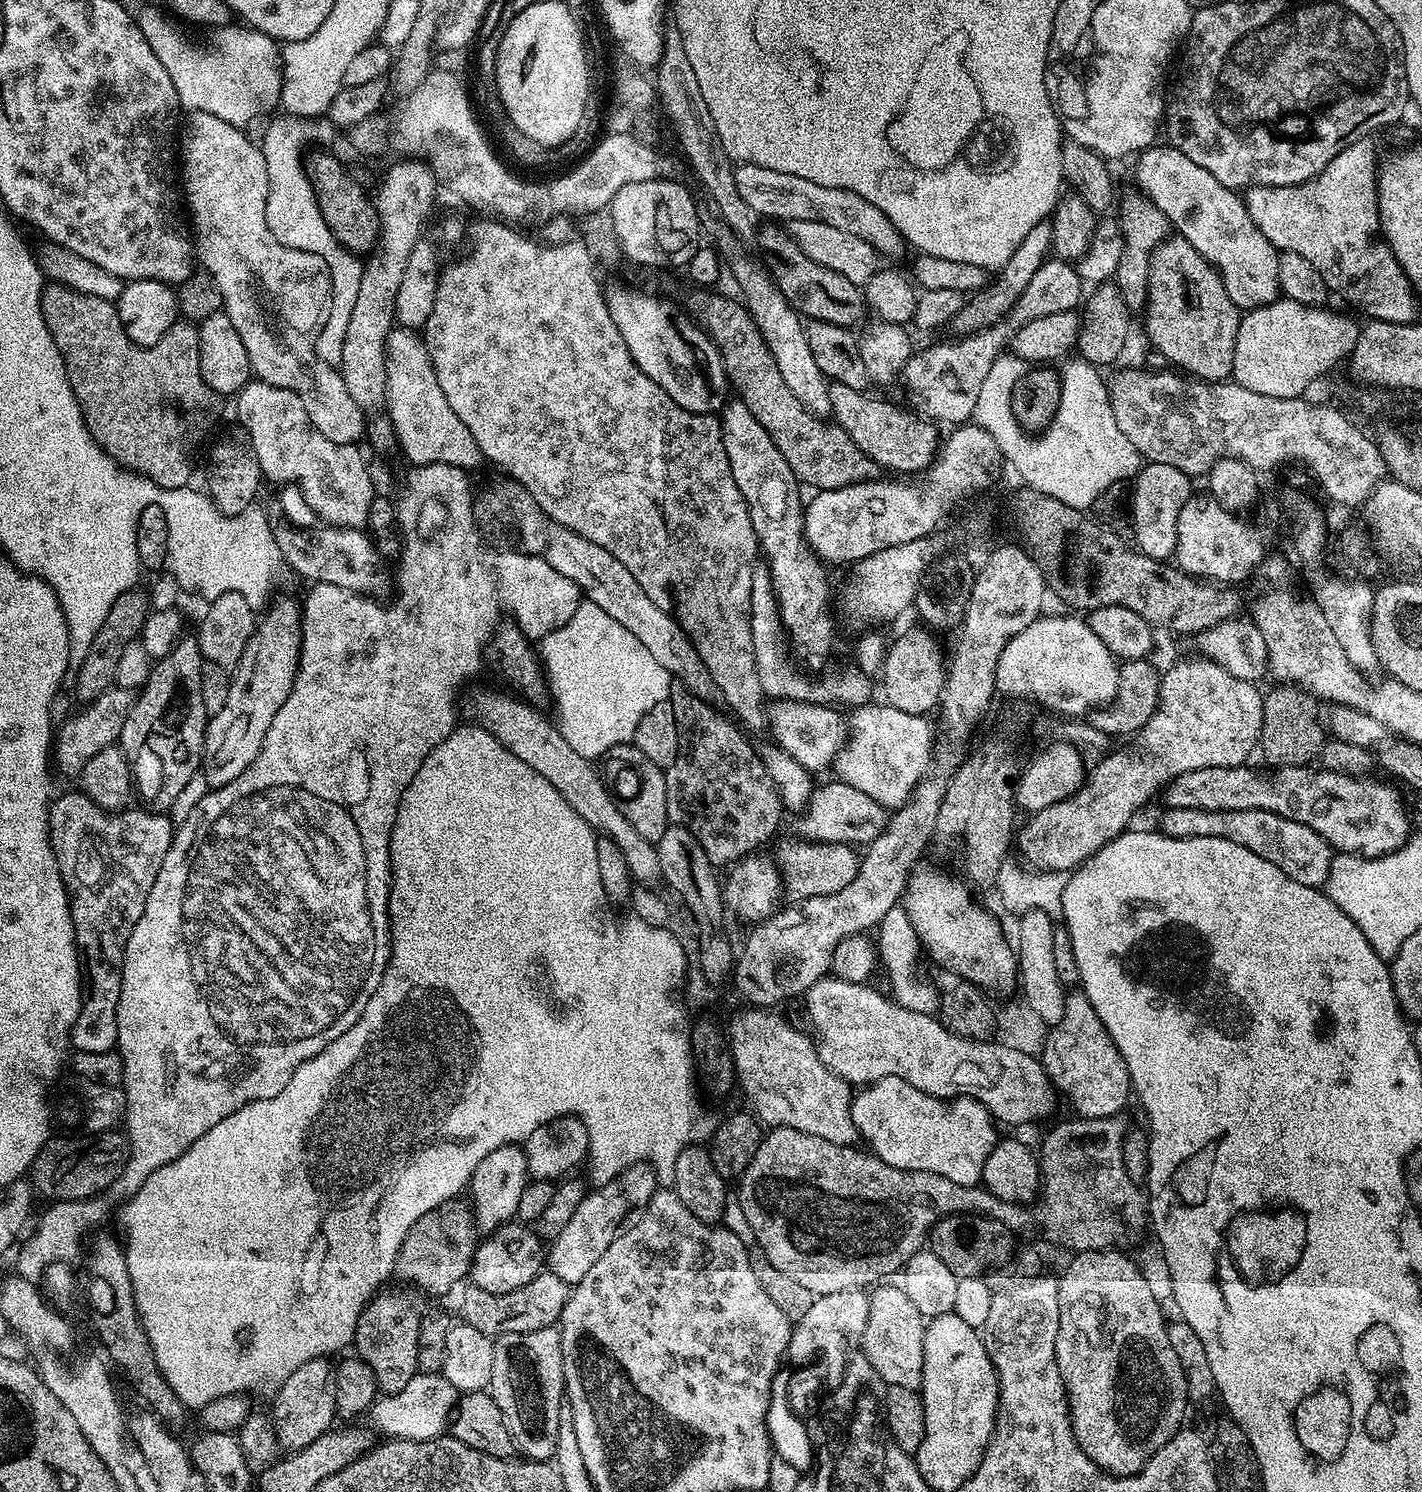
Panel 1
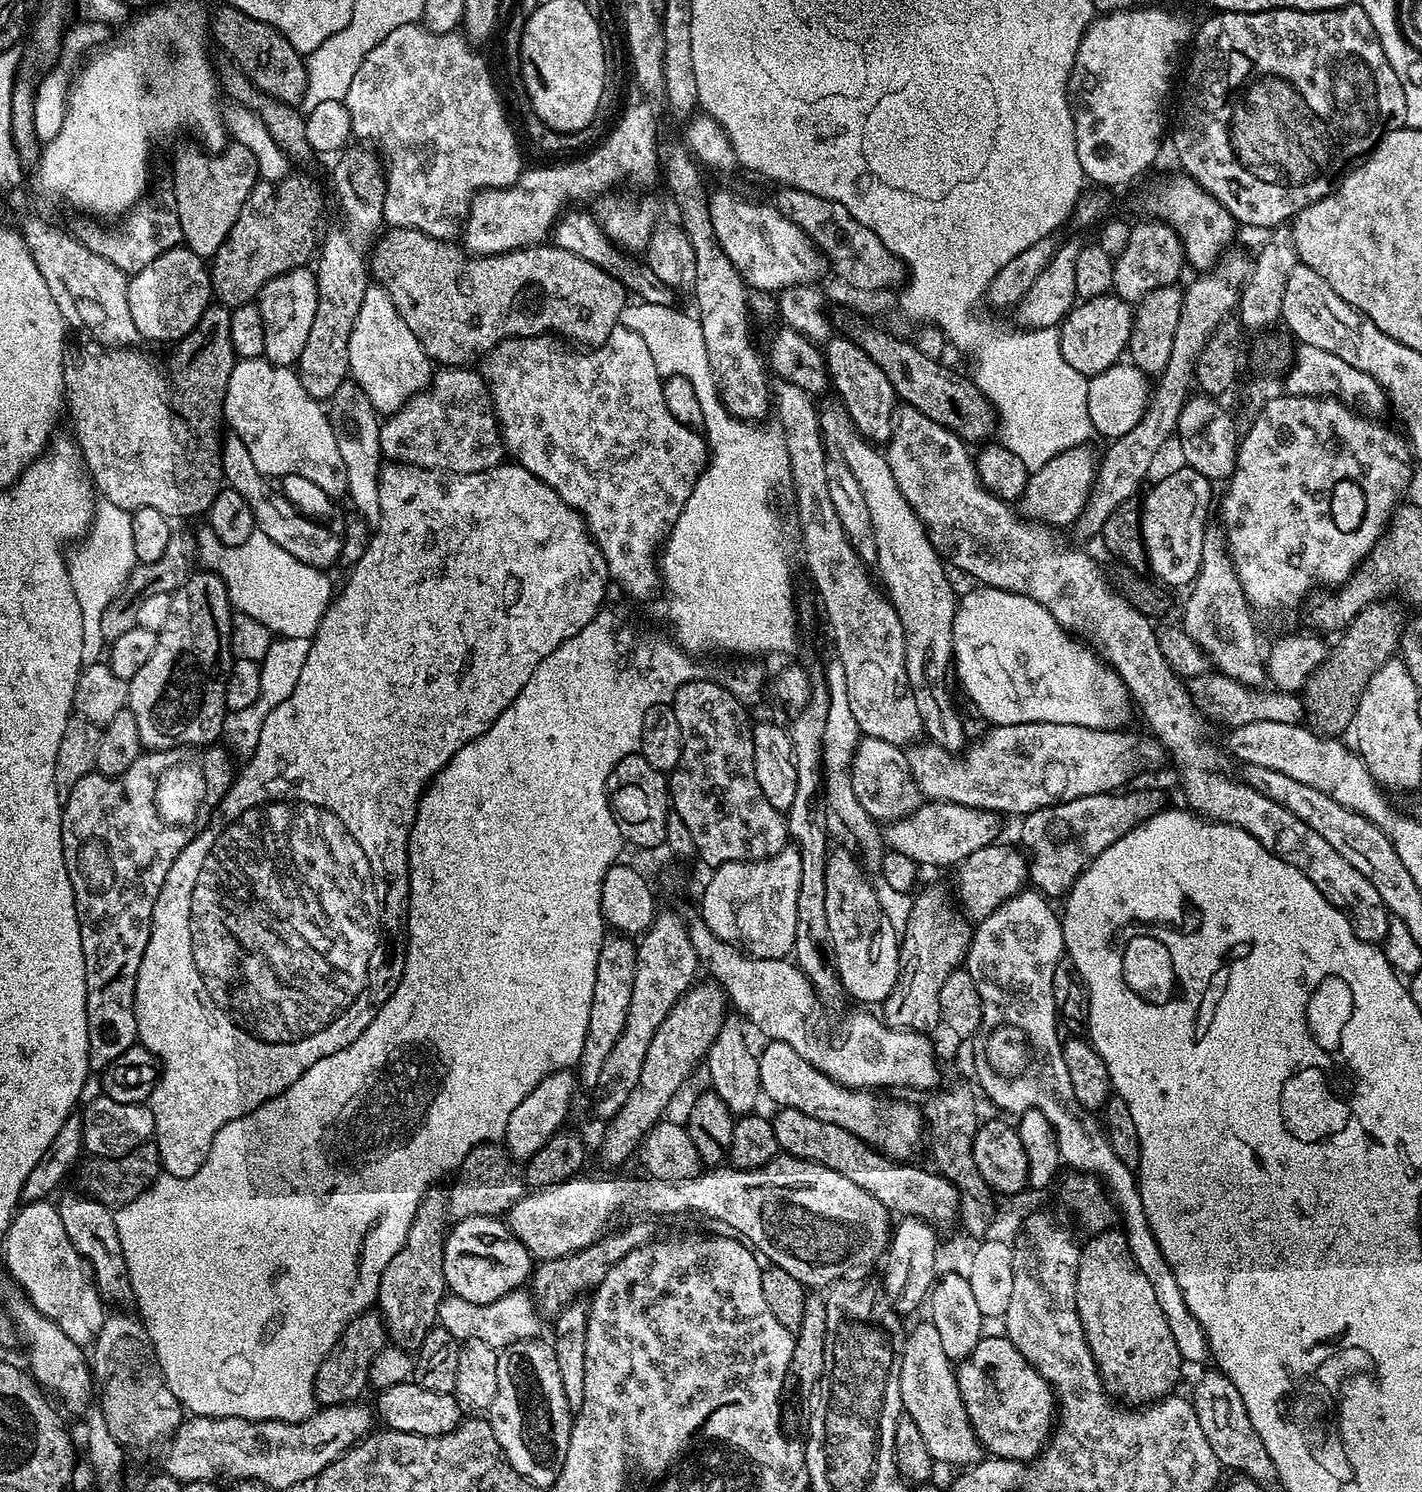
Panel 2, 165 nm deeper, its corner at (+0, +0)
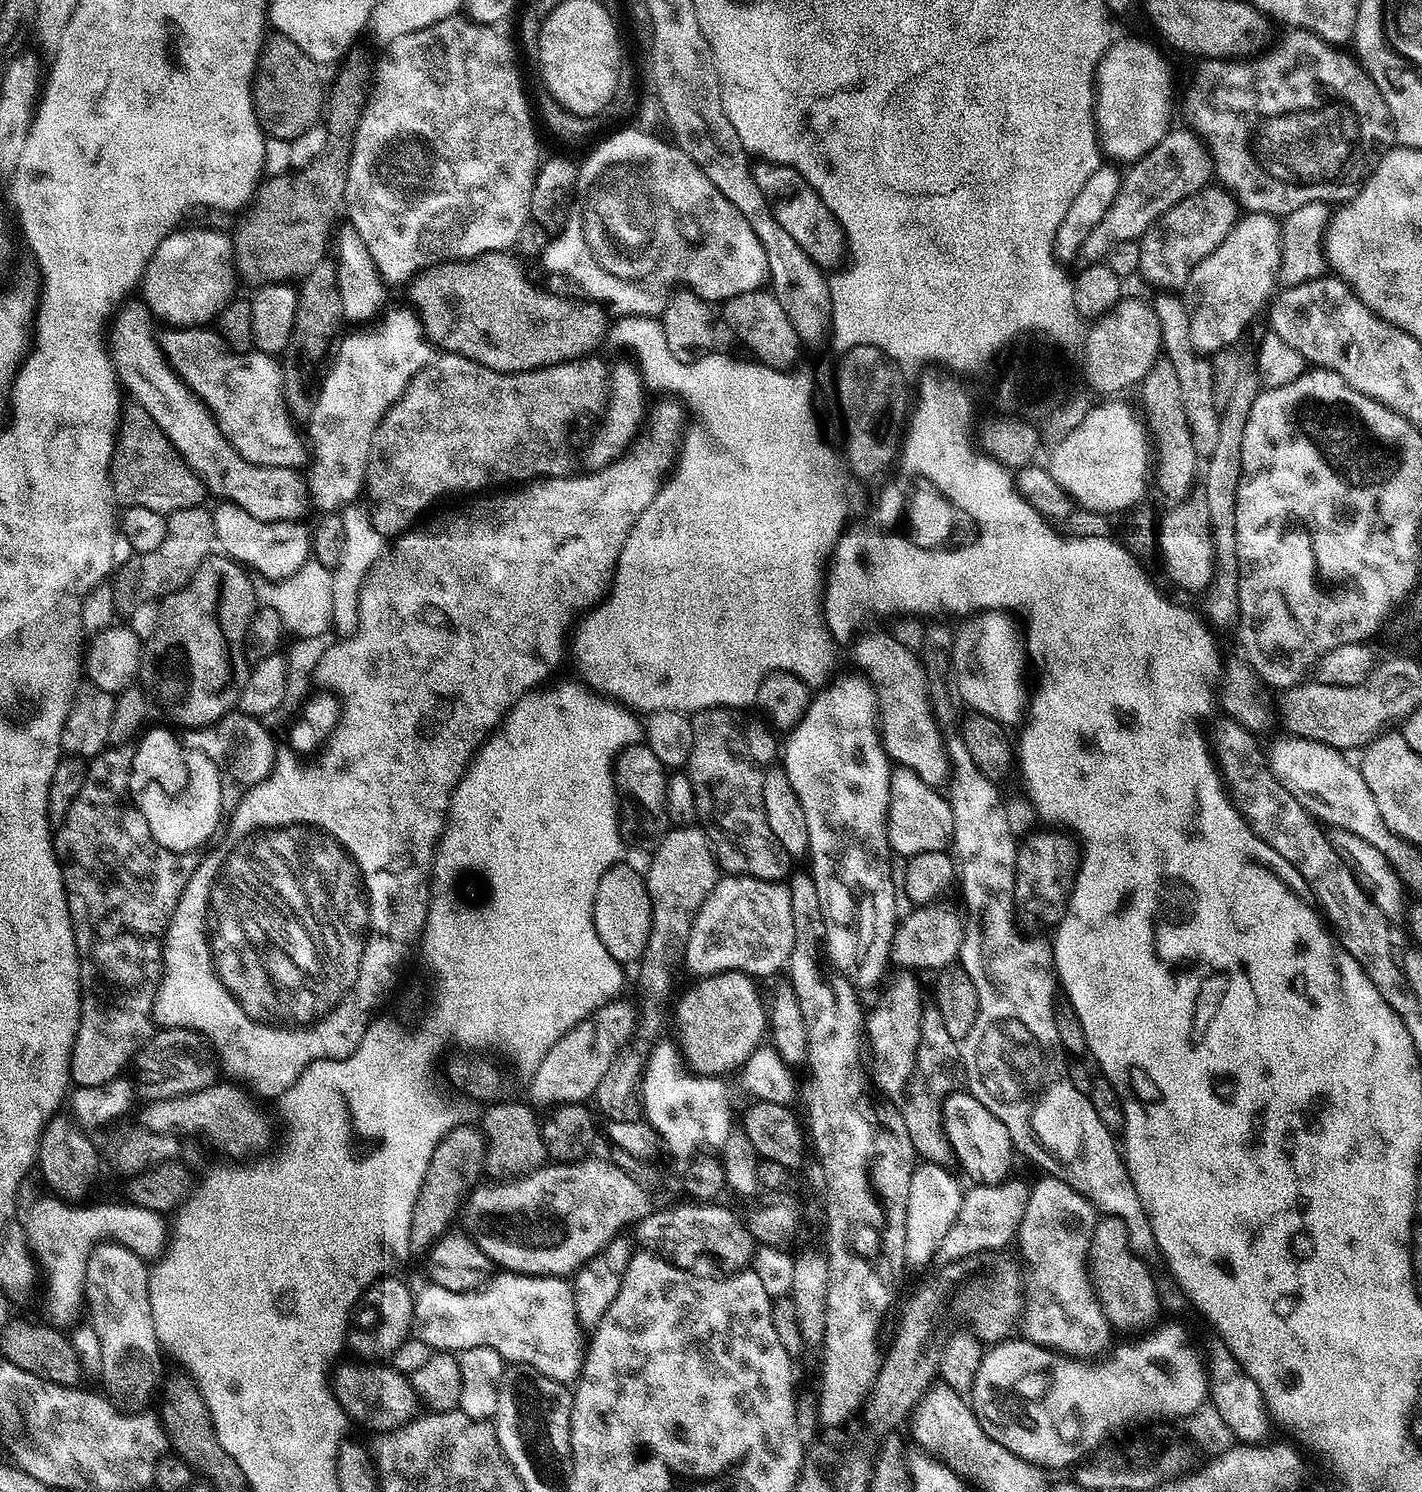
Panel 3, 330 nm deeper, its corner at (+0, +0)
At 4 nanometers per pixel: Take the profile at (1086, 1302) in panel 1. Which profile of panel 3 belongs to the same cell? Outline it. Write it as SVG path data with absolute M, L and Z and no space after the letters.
M1101 1215L1094 1226L1090 1271L1096 1285L1096 1296L1113 1329L1147 1329L1157 1319L1156 1311L1161 1311L1161 1293L1156 1293L1156 1280L1144 1264L1147 1264L1145 1257L1137 1255L1132 1248L1123 1220L1117 1216Z

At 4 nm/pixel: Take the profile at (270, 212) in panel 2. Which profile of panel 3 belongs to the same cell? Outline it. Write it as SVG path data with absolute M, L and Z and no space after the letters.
M352 50L345 55L342 63L335 69L336 81L326 92L326 107L322 112L322 120L328 130L326 150L310 166L289 171L285 175L271 176L257 188L256 195L240 222L237 232L233 233L233 248L237 275L252 284L259 286L269 283L283 283L302 278L306 273L321 263L325 256L328 234L332 222L344 204L346 178L348 177L348 159L352 153L352 143L358 130L358 122L362 118L364 108L368 105L368 94L374 83L374 60L364 52Z

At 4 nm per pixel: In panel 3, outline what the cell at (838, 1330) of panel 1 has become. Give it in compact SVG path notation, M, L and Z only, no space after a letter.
M920 1162L916 1166L912 1177L906 1180L906 1258L908 1264L912 1266L914 1264L928 1264L931 1260L937 1259L936 1251L942 1246L946 1232L954 1226L965 1195L959 1182L948 1173L949 1169L945 1165Z

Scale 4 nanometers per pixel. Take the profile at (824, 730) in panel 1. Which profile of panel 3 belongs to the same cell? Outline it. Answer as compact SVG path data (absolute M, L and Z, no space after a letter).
M899 767L892 773L889 808L888 843L902 858L920 853L943 852L950 845L954 830L953 810L949 799L918 778L916 772Z

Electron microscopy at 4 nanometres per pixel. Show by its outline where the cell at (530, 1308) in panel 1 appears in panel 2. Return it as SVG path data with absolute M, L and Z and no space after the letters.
M648 1218L636 1220L629 1228L624 1228L621 1232L614 1232L600 1237L596 1242L584 1248L582 1251L562 1258L548 1259L541 1261L534 1269L530 1280L533 1295L536 1297L537 1309L543 1314L555 1316L561 1312L565 1306L573 1300L581 1297L584 1291L594 1290L606 1278L611 1267L615 1266L630 1250L638 1250L643 1244L649 1244L654 1238L652 1232L653 1221Z

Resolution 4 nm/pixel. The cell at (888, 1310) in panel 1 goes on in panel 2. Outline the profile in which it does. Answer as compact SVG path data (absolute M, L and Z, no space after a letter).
M924 1322L913 1330L902 1344L900 1364L900 1393L902 1394L902 1406L904 1412L918 1425L922 1438L926 1442L926 1450L930 1450L933 1461L940 1464L960 1464L959 1466L971 1466L979 1464L985 1455L986 1449L976 1437L972 1429L972 1423L968 1421L966 1406L962 1402L960 1387L956 1381L956 1368L953 1361L946 1358L946 1350L942 1346L942 1338L938 1330L930 1322Z

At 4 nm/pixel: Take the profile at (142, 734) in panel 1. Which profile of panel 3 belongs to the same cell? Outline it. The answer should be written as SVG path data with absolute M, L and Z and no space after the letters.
M213 554L204 559L202 566L198 566L185 588L179 588L159 601L157 629L143 645L138 680L151 703L155 707L157 704L174 723L188 730L221 720L240 703L242 686L246 686L250 667L250 660L244 657L244 648L246 652L248 627L258 607L256 588L251 579L249 569L237 560L223 554Z

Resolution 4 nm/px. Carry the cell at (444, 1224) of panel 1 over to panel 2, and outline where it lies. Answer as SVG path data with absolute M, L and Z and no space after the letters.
M485 1142L473 1148L470 1154L460 1163L460 1167L454 1173L452 1188L448 1193L448 1215L453 1221L465 1220L471 1216L495 1216L503 1217L526 1194L524 1174L521 1165L508 1155L507 1151L499 1143Z

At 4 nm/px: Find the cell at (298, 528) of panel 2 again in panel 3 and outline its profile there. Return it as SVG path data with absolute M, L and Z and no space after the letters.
M128 302L121 307L110 326L110 333L107 335L106 342L112 354L112 364L116 367L116 376L120 379L121 389L125 393L132 395L131 399L158 422L162 434L178 450L180 457L190 466L194 473L209 493L212 492L221 501L229 504L242 506L246 514L254 518L262 518L264 522L274 522L278 520L296 520L296 511L300 508L300 499L303 501L306 496L306 486L303 477L295 468L275 468L274 466L262 466L254 462L246 462L234 446L230 446L228 439L220 432L220 427L208 407L204 405L190 389L186 387L183 380L172 371L168 360L164 357L164 352L160 348L160 341L157 333L152 333L154 317L148 310L148 305L143 302L132 304Z

